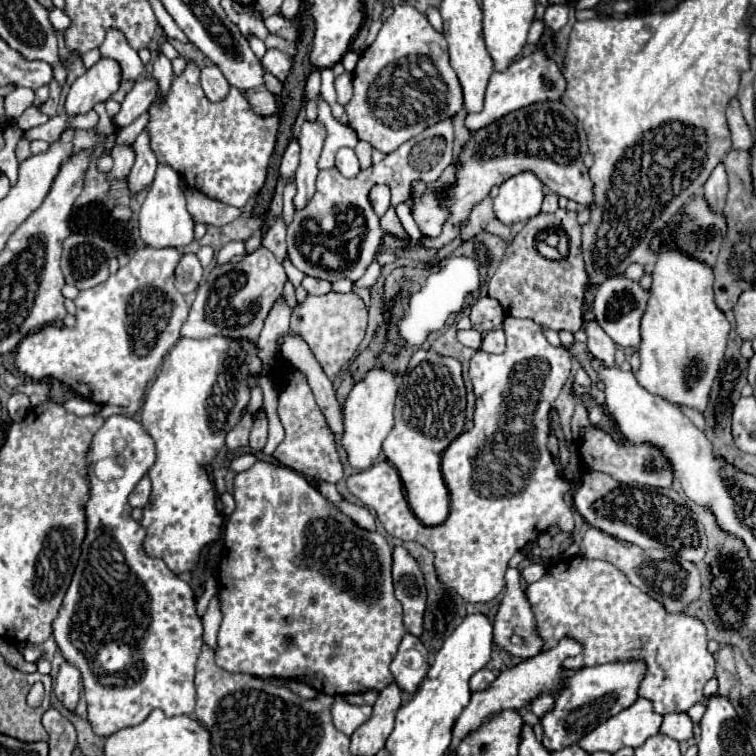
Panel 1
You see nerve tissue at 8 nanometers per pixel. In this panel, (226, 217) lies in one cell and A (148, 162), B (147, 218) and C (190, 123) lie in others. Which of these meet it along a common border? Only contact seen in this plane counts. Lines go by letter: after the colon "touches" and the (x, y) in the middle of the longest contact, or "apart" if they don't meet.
A: apart
B: touches (188, 209)
C: touches (213, 198)

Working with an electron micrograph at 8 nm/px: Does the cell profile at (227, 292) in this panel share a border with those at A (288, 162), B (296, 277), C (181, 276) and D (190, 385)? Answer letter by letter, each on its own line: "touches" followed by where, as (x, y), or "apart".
A: apart
B: touches (284, 270)
C: touches (199, 283)
D: touches (220, 335)

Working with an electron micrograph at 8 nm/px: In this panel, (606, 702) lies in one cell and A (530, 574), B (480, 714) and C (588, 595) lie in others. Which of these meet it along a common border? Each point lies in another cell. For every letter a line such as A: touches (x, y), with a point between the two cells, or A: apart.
A: apart
B: touches (561, 685)
C: touches (620, 662)

